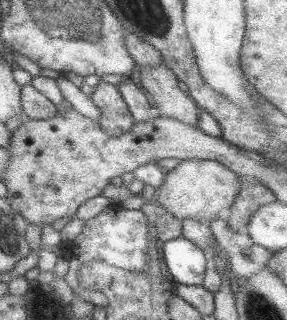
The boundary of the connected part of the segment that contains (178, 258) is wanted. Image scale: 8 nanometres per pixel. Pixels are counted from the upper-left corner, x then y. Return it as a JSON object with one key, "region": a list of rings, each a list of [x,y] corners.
{"region":[[[185,237],[164,241],[163,256],[176,283],[201,286],[207,272],[209,255],[197,243]]]}

